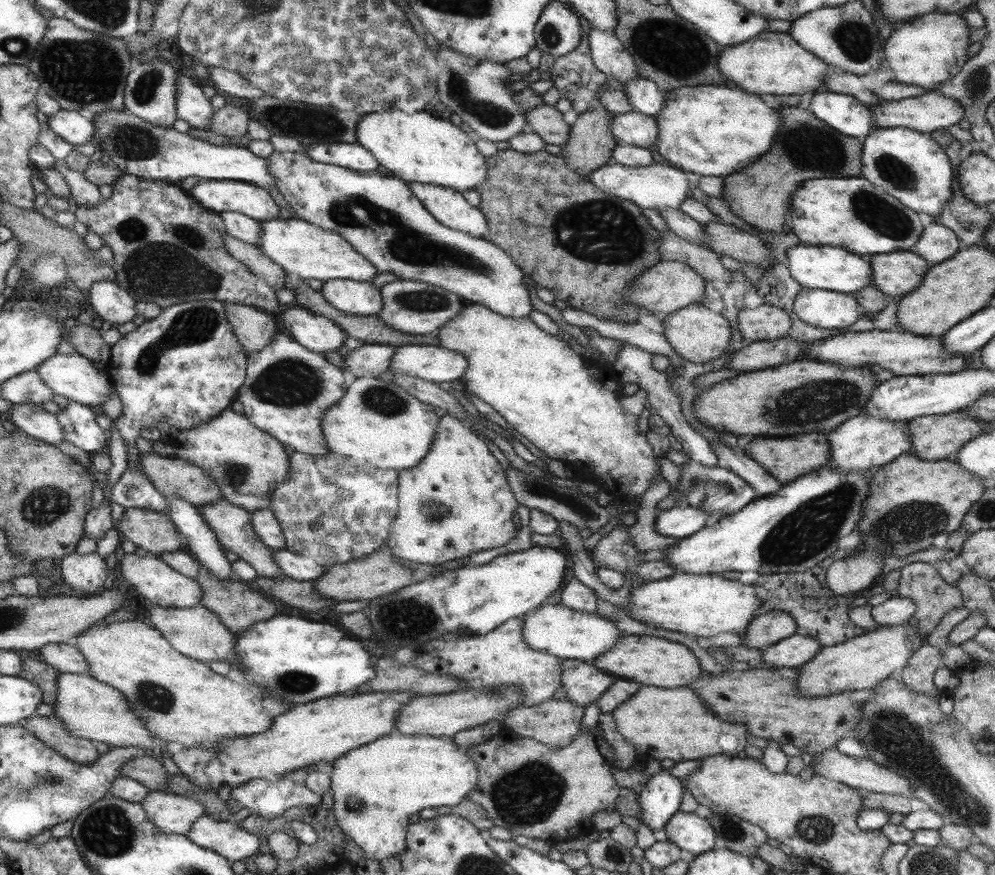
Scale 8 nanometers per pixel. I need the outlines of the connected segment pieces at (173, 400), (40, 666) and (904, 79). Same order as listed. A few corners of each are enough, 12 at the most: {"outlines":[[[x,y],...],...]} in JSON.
{"outlines":[[[223,301],[163,308],[114,343],[129,469],[109,498],[166,514],[140,430],[236,401],[247,353]],[[21,652],[18,676],[41,687],[43,702],[57,704],[60,670],[35,654]],[[932,12],[897,25],[895,82],[929,90],[961,70],[969,25]]]}

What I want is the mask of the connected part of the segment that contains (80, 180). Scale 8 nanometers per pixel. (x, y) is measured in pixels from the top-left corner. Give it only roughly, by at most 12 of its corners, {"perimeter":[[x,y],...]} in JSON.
{"perimeter":[[64,160],[54,168],[65,176],[78,206],[98,207],[99,186],[85,173],[69,168]]}

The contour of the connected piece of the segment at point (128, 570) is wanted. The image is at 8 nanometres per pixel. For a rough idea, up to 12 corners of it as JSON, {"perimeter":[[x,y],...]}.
{"perimeter":[[134,553],[121,572],[137,596],[161,608],[201,600],[197,580]]}

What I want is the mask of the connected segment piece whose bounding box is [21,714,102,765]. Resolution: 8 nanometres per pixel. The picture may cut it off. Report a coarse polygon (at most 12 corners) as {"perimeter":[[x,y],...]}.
{"perimeter":[[35,714],[21,724],[69,760],[101,759],[94,741],[73,735],[61,717]]}

